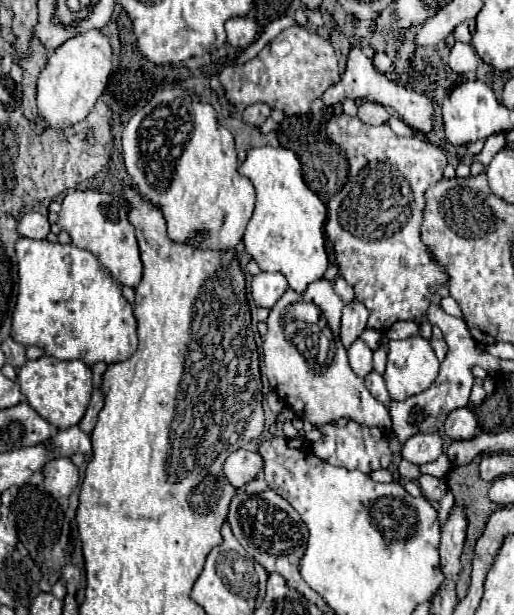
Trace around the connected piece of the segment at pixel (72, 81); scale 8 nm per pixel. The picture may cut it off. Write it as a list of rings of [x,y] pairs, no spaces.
[[[90,29],[64,41],[48,59],[38,79],[38,111],[44,127],[74,125],[92,111],[112,73],[112,47],[100,29]]]

